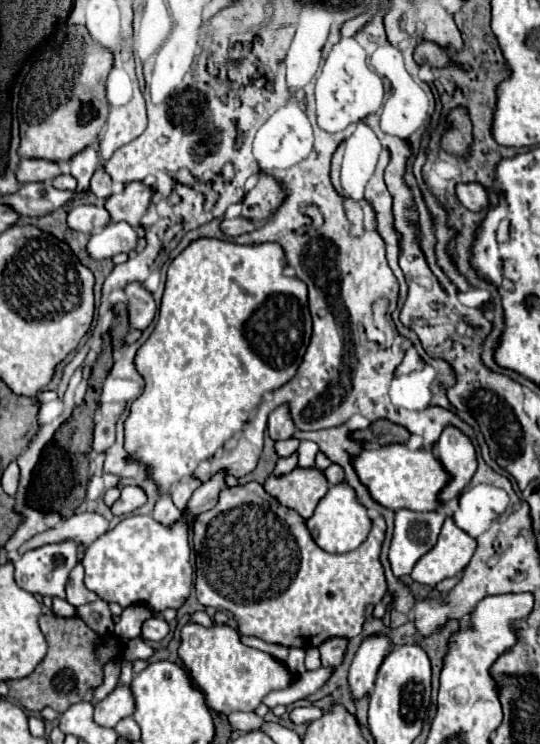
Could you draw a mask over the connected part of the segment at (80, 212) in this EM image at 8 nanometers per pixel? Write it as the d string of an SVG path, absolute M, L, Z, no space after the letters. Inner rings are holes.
M73 206L67 214L69 230L83 232L83 234L99 232L109 222L111 220L107 216L107 210L101 206Z

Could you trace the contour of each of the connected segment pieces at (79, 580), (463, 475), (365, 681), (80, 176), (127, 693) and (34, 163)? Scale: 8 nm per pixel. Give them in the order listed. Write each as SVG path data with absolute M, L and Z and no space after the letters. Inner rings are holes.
M81 562L71 570L67 586L65 586L65 592L67 592L65 600L71 606L81 606L81 604L97 600L97 594L93 594L91 590L87 590L85 584L83 584L83 566L81 566Z
M451 426L443 430L437 442L437 458L443 470L451 474L451 482L447 482L447 486L439 492L439 504L445 506L451 500L459 498L463 488L471 482L477 470L477 458L471 440Z
M371 636L367 638L361 648L357 650L351 670L349 670L349 692L351 698L363 698L369 696L369 692L373 690L373 682L375 682L375 674L389 650L391 642L385 636Z
M93 146L85 148L83 152L75 154L71 160L69 160L69 168L71 168L71 176L77 180L77 188L75 192L85 192L89 190L89 180L97 168L97 152Z
M117 686L105 700L95 704L95 716L93 720L99 726L105 728L113 728L121 718L131 716L135 710L135 702L133 702L133 694L127 686Z
M21 160L17 168L17 180L25 182L49 182L59 176L59 164L47 160Z

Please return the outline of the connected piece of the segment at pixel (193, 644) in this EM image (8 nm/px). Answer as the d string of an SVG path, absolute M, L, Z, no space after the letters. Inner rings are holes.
M191 622L185 624L181 630L179 658L189 670L193 684L203 692L207 706L221 714L237 710L251 712L261 704L265 694L289 688L297 680L297 676L273 656L243 646L237 630L219 630L217 626L203 628Z

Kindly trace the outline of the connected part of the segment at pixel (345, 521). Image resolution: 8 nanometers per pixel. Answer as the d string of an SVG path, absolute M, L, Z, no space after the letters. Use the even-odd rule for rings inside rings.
M335 484L319 502L315 514L307 520L307 530L319 548L331 554L343 554L355 550L367 538L371 530L371 520L367 516L367 510L357 502L353 488L345 484Z

